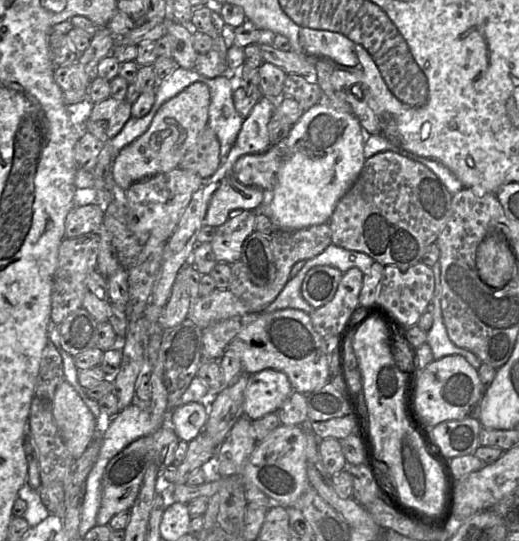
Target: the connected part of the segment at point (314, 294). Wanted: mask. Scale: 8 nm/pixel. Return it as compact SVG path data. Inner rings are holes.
M315 266L302 282L303 298L313 309L320 308L333 299L343 274L332 266Z

